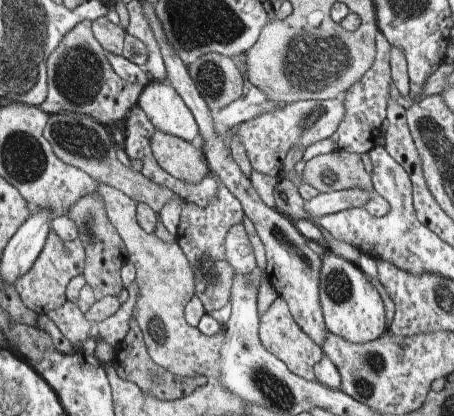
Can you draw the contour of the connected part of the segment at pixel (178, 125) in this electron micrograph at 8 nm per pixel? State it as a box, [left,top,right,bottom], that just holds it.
[137,81,199,143]

